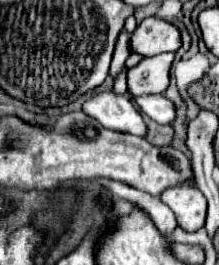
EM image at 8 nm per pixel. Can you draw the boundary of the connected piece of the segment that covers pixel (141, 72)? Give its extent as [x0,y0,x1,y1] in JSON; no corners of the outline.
[128,53,174,95]

